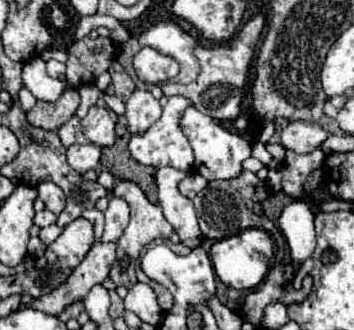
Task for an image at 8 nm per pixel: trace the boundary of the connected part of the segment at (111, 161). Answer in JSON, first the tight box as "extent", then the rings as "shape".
{"extent":[100,125,158,203],"shape":[[[116,125],[116,143],[112,147],[102,149],[100,163],[114,177],[118,177],[122,181],[134,181],[148,195],[148,201],[156,203],[156,195],[158,195],[156,181],[154,181],[156,169],[144,167],[130,157],[128,139],[130,139],[130,131],[124,125]]]}

